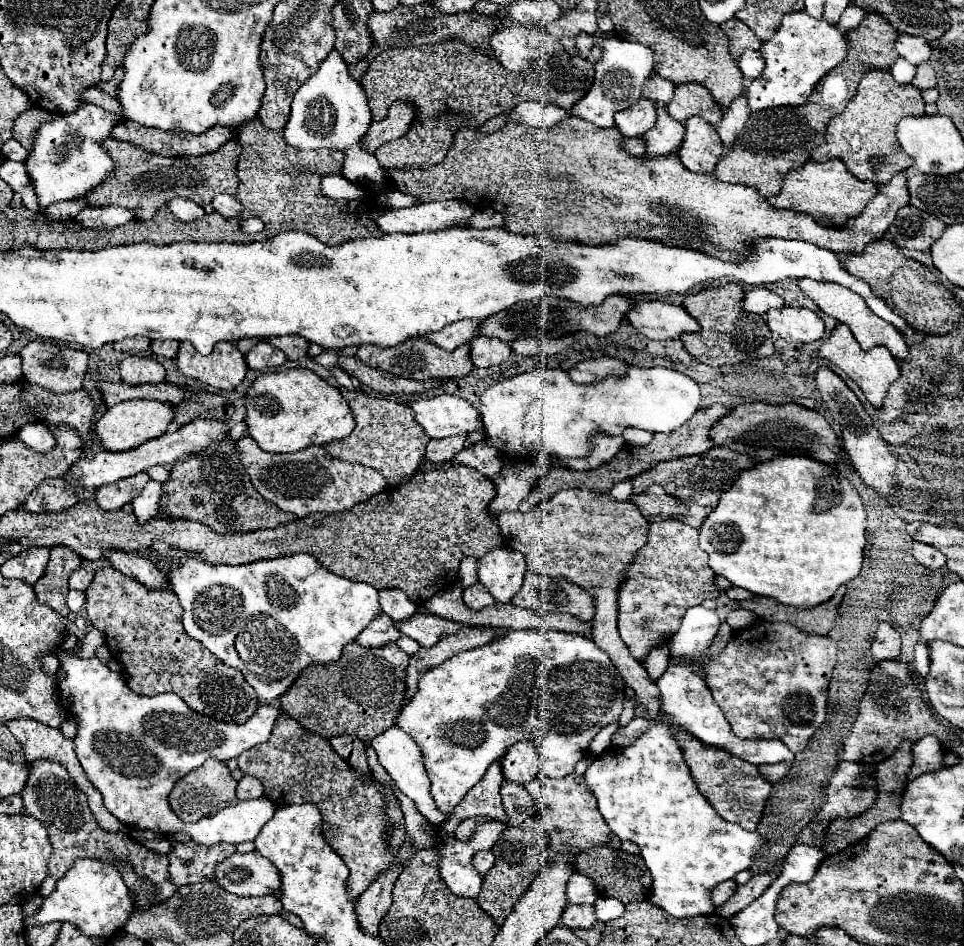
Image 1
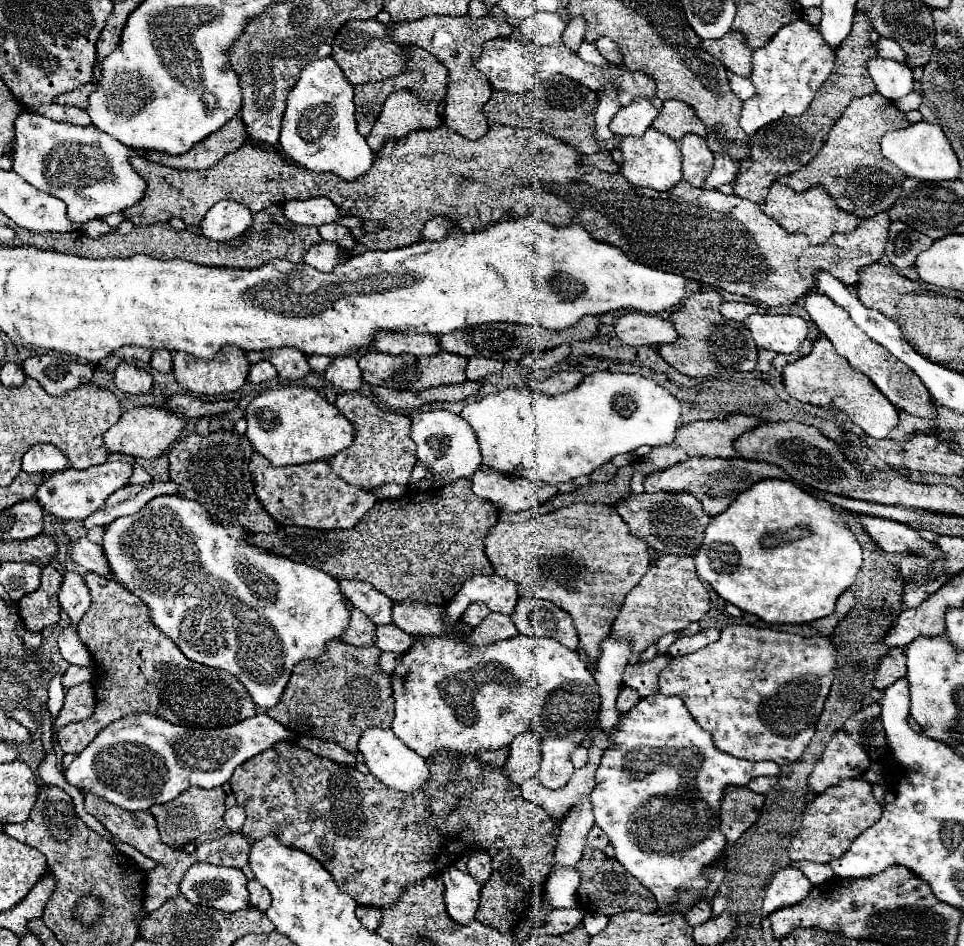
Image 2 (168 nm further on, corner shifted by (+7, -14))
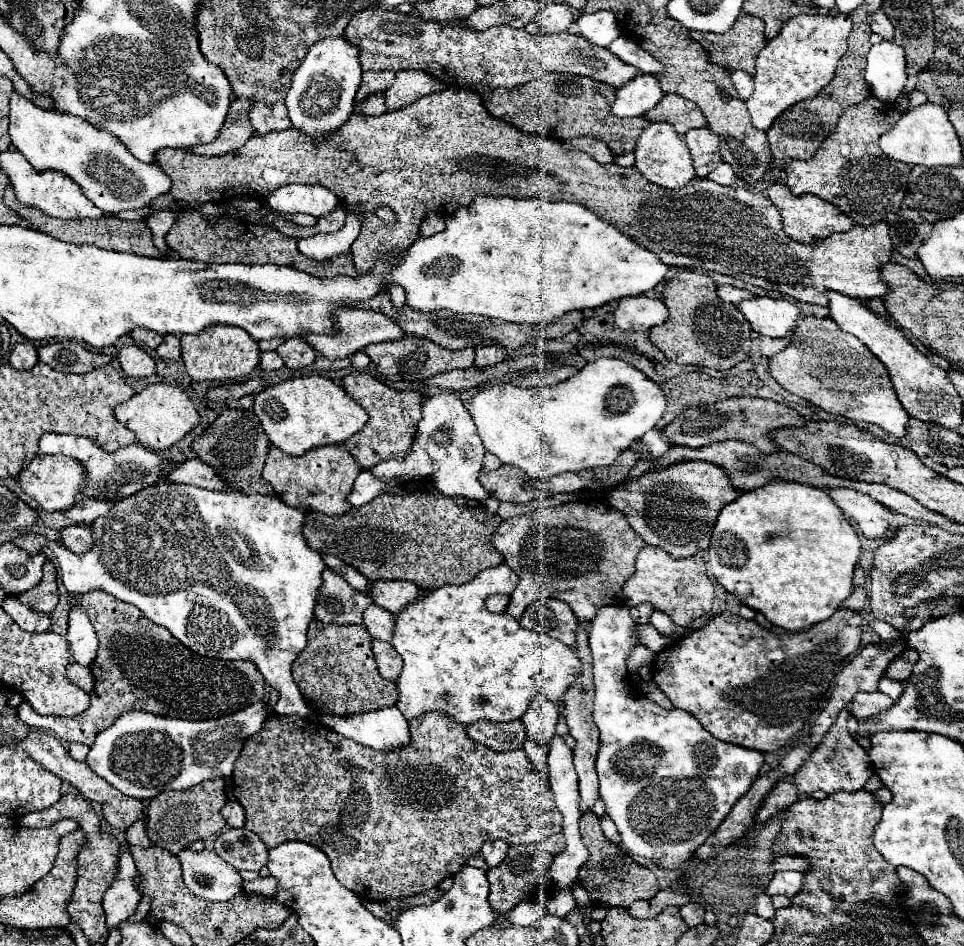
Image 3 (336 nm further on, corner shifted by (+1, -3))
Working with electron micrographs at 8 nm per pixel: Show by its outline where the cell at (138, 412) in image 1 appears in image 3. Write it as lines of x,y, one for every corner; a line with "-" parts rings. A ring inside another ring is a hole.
153,384
147,386
143,392
131,396
127,402
115,408
115,418
119,424
135,432
137,440
149,450
167,450
175,442
179,442
191,428
199,424
199,414
187,394
173,384

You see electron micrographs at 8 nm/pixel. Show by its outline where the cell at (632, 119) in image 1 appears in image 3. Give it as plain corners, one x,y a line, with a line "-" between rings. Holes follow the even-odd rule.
641,74
615,92
615,102
611,110
615,116
621,116
621,118
645,116
645,112
655,108
661,98
663,98
663,92
657,86
655,76

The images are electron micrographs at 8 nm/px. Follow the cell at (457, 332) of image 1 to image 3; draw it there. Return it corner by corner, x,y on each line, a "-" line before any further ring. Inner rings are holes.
341,310
335,314
337,320
337,328
331,336
319,336
319,334
309,334
305,340
317,350
321,352
325,358
335,360
335,358
347,358
353,352
363,350
367,344
373,342
387,342
387,340
403,340
407,336
407,332
389,316
385,316
383,312
375,312
375,310

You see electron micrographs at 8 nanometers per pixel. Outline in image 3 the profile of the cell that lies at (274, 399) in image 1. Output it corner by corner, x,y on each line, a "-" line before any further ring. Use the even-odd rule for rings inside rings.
321,374
283,380
261,390
255,394
253,412
257,414
269,442
293,456
301,456
327,444
343,444
367,422
367,412
361,410
361,406
351,400
341,386

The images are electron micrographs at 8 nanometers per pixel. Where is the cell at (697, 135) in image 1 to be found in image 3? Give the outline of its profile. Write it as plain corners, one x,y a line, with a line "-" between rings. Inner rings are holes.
695,128
685,134
685,142
691,150
691,158
695,164
695,172
699,178
705,178
717,164
721,162
719,156
719,136
709,128

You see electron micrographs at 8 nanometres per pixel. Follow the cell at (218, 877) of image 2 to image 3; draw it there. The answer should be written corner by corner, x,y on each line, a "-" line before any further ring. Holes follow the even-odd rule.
183,848
177,856
183,866
183,882
197,898
225,902
243,890
239,870
225,862
215,850
205,848
203,852
193,852

